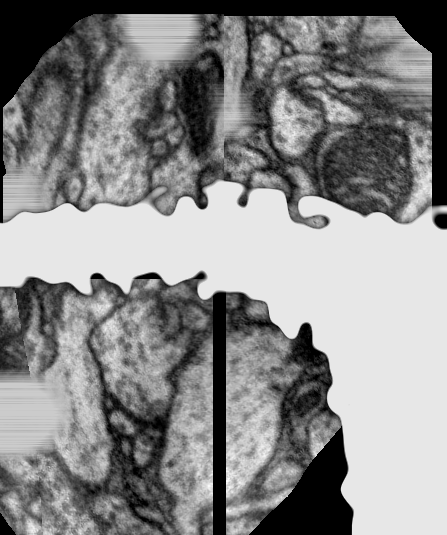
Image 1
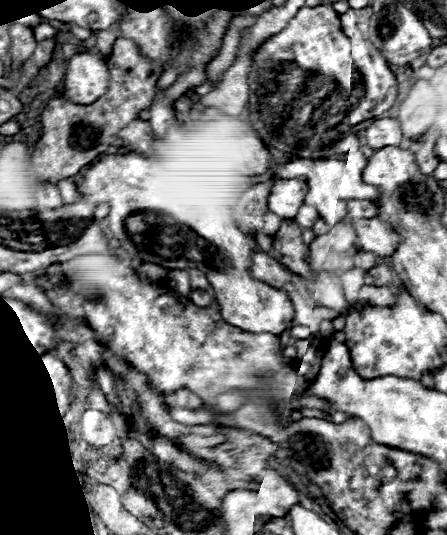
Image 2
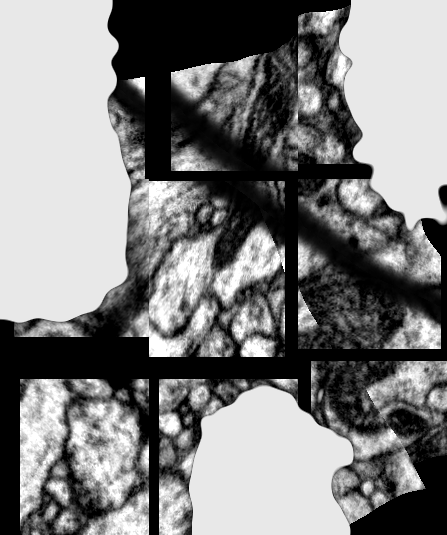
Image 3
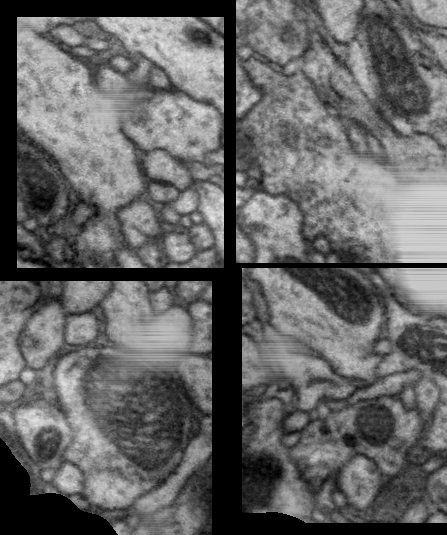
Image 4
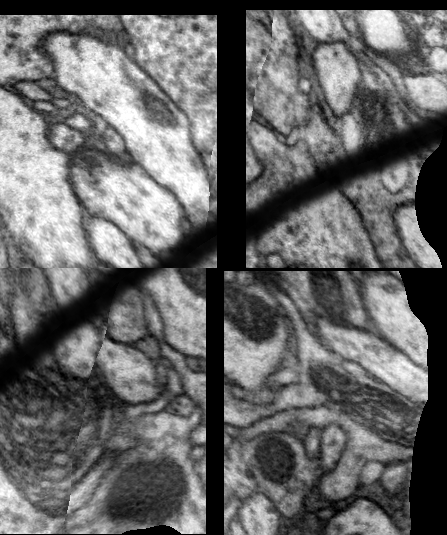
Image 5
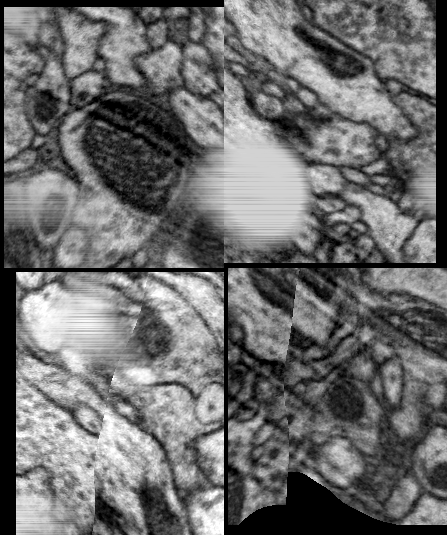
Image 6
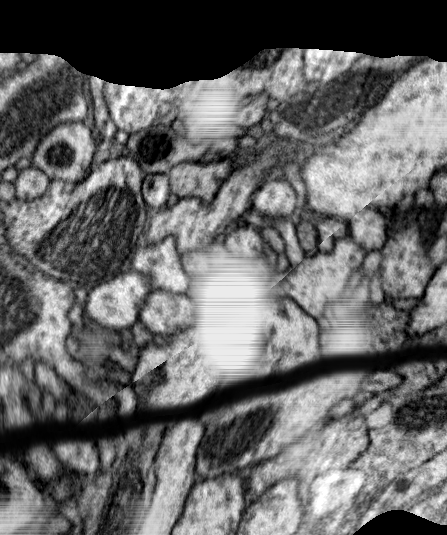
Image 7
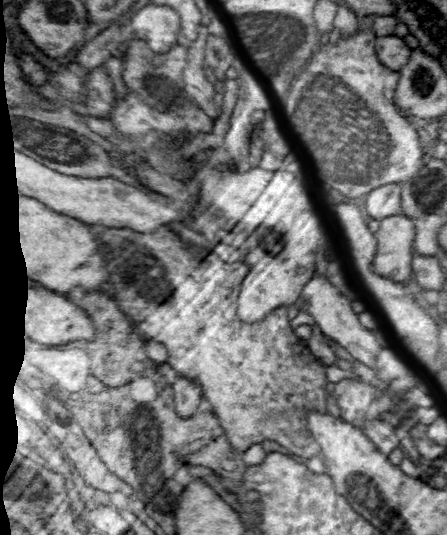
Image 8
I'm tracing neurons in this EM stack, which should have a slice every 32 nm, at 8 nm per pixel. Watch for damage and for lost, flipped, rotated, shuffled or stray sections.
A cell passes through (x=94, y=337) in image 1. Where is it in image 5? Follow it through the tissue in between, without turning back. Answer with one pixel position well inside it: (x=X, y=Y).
(x=133, y=200)

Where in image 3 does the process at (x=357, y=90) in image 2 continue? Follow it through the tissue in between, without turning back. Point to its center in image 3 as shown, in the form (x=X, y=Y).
(x=347, y=336)

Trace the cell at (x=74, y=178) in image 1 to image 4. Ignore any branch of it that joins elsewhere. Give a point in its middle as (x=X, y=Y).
(x=357, y=136)

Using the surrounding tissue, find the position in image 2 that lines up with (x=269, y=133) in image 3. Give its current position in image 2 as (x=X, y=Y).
(x=52, y=224)

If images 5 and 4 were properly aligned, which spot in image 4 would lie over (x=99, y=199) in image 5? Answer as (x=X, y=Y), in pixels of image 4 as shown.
(x=150, y=135)

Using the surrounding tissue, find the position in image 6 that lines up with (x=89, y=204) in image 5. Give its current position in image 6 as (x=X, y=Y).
(x=303, y=159)

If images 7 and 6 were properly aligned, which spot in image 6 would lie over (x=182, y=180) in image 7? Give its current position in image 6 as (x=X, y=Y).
(x=78, y=62)

